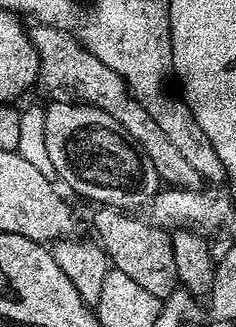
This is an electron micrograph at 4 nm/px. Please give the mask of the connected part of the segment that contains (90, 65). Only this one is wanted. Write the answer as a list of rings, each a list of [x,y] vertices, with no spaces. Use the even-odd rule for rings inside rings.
[[[36,23],[34,27],[30,29],[30,34],[33,46],[39,55],[41,84],[51,92],[59,92],[55,94],[66,94],[76,101],[92,104],[94,108],[105,110],[105,114],[117,118],[117,122],[121,122],[132,142],[143,151],[145,158],[153,162],[153,170],[157,170],[159,179],[164,185],[190,190],[204,187],[204,179],[193,170],[190,163],[185,162],[184,156],[174,148],[168,136],[157,126],[157,122],[153,122],[153,117],[147,113],[145,106],[137,102],[137,98],[129,90],[121,74],[117,74],[117,70],[109,70],[109,66],[105,66],[101,58],[89,54],[87,47],[79,43],[71,33],[48,24]]]

